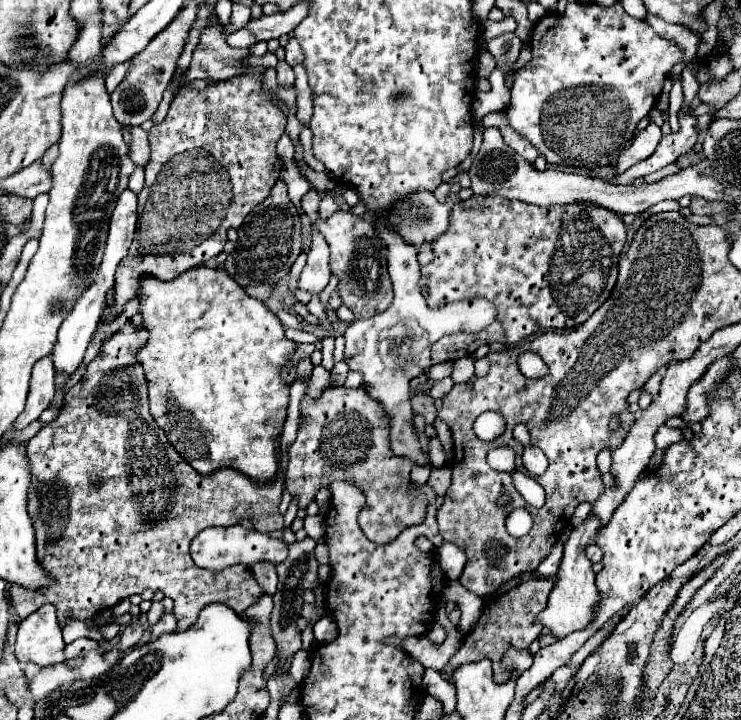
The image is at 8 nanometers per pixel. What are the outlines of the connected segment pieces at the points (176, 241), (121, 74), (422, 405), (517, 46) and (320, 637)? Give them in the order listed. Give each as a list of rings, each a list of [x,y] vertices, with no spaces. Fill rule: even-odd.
[[[253,68],[243,76],[223,82],[195,80],[179,88],[167,118],[149,130],[151,160],[145,170],[145,188],[139,192],[139,226],[129,254],[115,272],[115,304],[103,310],[101,322],[115,320],[123,312],[123,306],[139,296],[139,282],[143,276],[175,280],[185,270],[199,268],[215,258],[227,244],[227,230],[231,226],[241,228],[247,214],[269,196],[283,170],[275,146],[285,132],[287,118],[269,100],[269,92],[261,88],[261,78],[263,68]]]
[[[128,60],[123,64],[118,64],[107,75],[105,80],[105,86],[109,94],[111,94],[115,90],[115,88],[120,84],[121,80],[123,80],[123,78],[125,77],[125,74],[127,73],[130,63],[131,63],[131,60]]]
[[[417,394],[417,396],[413,396],[411,400],[413,400],[413,402],[411,402],[411,404],[413,404],[413,412],[425,416],[425,422],[427,422],[427,424],[433,424],[435,418],[437,418],[437,408],[435,408],[435,404],[433,404],[433,398],[427,396],[427,394]]]
[[[509,32],[509,34],[501,34],[493,40],[489,40],[485,44],[487,52],[493,54],[497,68],[501,68],[505,72],[505,76],[515,74],[515,62],[519,58],[519,50],[521,50],[521,40]]]
[[[326,614],[321,617],[313,627],[314,637],[317,643],[324,644],[335,640],[337,636],[337,624],[333,616]]]

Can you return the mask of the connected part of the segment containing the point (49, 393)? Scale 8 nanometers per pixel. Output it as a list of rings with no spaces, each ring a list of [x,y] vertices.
[[[51,356],[39,360],[33,366],[31,376],[31,388],[27,396],[27,406],[19,414],[19,418],[13,422],[13,428],[25,428],[33,420],[41,416],[41,412],[49,406],[49,402],[55,396],[55,382],[53,382],[53,368],[51,368]]]

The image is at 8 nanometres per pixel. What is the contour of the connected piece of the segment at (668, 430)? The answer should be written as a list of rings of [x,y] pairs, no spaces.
[[[663,425],[657,430],[654,440],[656,446],[659,446],[659,448],[667,448],[667,446],[683,440],[683,436],[681,436],[680,429]]]

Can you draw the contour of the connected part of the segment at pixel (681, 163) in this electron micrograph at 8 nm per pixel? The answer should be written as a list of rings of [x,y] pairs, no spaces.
[[[687,152],[687,154],[679,156],[677,166],[679,166],[679,168],[687,168],[687,166],[695,166],[695,164],[699,164],[701,160],[703,160],[703,152]]]

